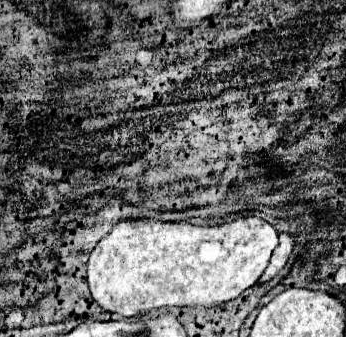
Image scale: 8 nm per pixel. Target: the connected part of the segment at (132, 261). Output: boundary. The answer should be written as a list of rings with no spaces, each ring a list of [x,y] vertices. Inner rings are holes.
[[[238,217],[218,225],[122,219],[92,249],[88,285],[102,309],[122,317],[170,305],[214,307],[252,287],[268,267],[276,247],[278,231],[260,217]]]

